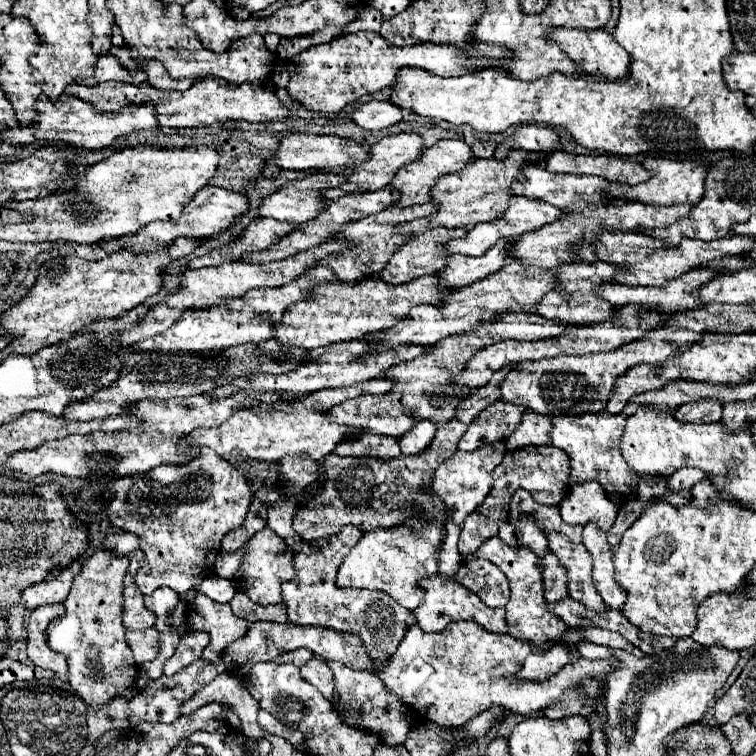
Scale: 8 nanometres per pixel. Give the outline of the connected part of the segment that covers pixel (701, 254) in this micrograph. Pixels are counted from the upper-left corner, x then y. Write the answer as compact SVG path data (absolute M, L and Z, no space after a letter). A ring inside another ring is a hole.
M604 230L600 236L600 242L596 244L596 254L600 260L608 264L624 264L626 268L632 268L632 272L618 272L618 282L626 286L662 286L666 280L678 278L698 266L702 266L708 260L714 258L730 258L730 256L740 256L742 252L748 252L754 248L754 240L750 236L730 236L724 240L712 240L712 242L702 242L702 240L692 240L684 238L680 246L668 246L662 244L660 240L646 236L646 234L624 234L624 232L610 232Z

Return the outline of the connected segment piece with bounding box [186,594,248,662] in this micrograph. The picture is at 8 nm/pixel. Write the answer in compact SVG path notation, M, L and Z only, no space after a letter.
M198 594L194 602L186 606L186 618L192 630L206 630L210 634L210 644L204 650L204 658L210 662L218 662L224 648L248 630L248 622L236 618L230 604L218 604L204 594Z

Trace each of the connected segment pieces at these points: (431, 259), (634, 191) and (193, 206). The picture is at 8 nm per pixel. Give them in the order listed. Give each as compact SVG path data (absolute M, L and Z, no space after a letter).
M432 228L419 236L411 235L406 244L398 252L394 252L390 264L386 264L382 280L392 284L406 284L418 277L442 270L446 266L446 258L450 256L444 240L460 238L466 234L468 228Z
M646 158L642 162L644 168L652 172L652 178L648 182L642 182L638 186L628 184L610 184L610 192L614 196L622 196L626 200L636 200L640 204L652 204L652 206L670 206L670 204L696 204L704 196L704 180L708 166L704 162L678 162L678 160L664 160L664 158Z
M206 186L184 208L178 218L178 230L190 236L214 236L246 216L248 208L250 204L244 192Z

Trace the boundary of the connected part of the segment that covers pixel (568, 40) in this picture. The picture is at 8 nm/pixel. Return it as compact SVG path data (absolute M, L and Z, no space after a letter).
M556 28L554 34L550 36L550 40L554 40L574 62L578 62L586 74L604 76L608 80L620 80L620 78L626 78L630 74L630 54L604 28L594 30L594 32Z

